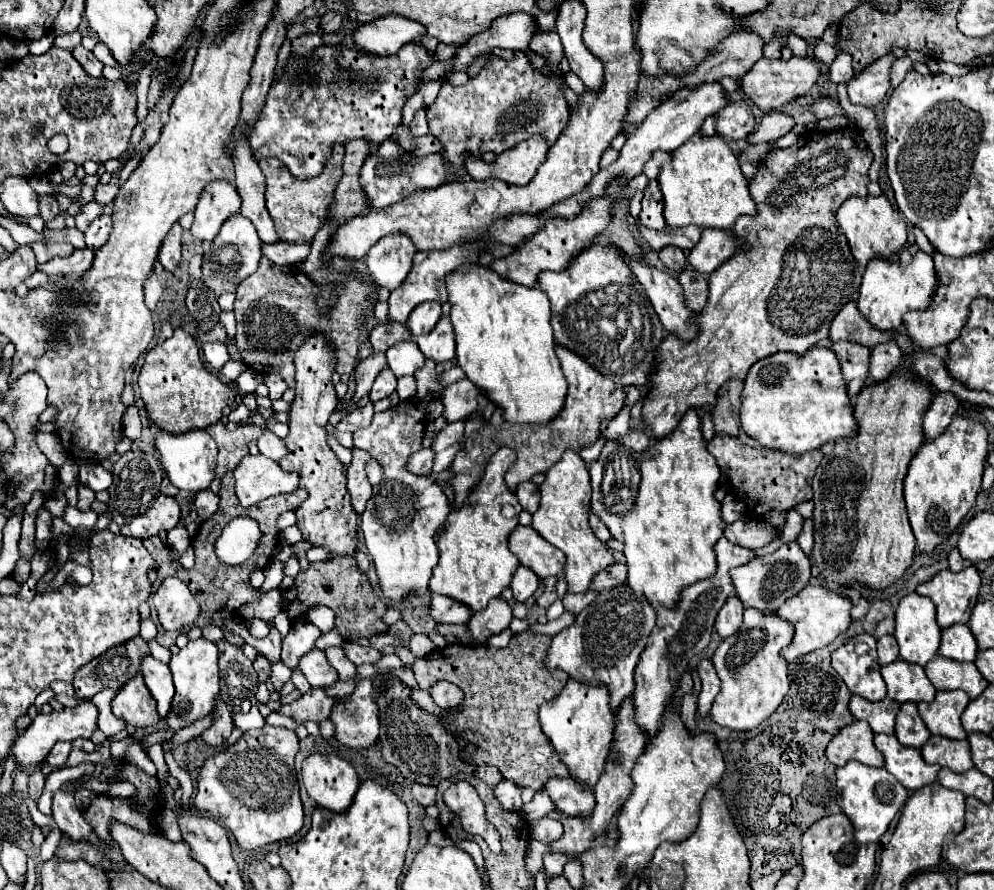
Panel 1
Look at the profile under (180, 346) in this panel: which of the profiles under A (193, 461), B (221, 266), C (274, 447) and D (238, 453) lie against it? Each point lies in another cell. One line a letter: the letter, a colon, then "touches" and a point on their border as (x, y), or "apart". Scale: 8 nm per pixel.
A: touches (181, 433)
B: apart
C: apart
D: touches (212, 424)

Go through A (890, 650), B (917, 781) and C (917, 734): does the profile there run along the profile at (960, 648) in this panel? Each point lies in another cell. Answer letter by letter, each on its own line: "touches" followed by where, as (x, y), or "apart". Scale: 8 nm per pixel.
A: apart
B: apart
C: apart

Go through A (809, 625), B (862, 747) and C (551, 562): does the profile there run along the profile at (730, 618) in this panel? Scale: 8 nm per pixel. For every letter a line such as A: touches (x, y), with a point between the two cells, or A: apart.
A: apart
B: apart
C: apart

